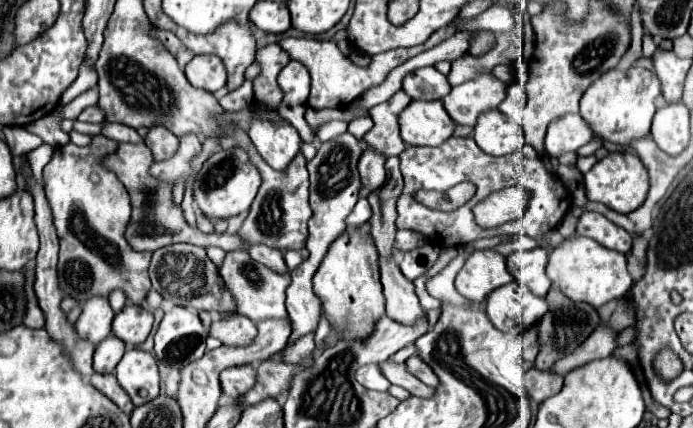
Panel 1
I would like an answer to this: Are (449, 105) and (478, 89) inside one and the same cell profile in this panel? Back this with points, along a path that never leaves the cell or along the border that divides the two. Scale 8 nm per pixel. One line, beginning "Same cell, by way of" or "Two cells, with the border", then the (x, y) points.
Same cell, by way of (463, 90)

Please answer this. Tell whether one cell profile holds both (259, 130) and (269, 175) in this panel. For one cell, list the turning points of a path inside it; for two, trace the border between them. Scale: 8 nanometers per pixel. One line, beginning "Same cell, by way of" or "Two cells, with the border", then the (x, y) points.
Two cells, with the border (246, 129), (247, 136), (251, 139), (258, 153), (276, 171), (284, 172), (288, 169), (290, 163), (301, 154)

